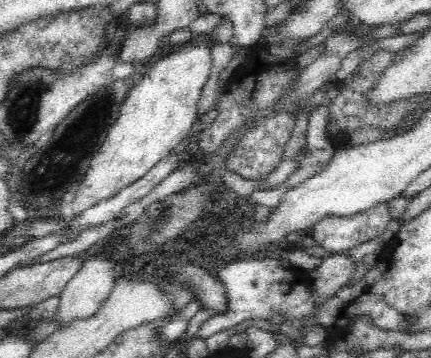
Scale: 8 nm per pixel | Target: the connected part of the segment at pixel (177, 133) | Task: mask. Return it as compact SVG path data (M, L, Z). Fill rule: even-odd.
M192 34L188 42L179 44L180 49L143 70L139 81L123 99L119 118L101 142L100 152L90 160L85 183L72 202L73 214L81 214L141 179L194 127L197 103L211 72L213 40L213 34Z

